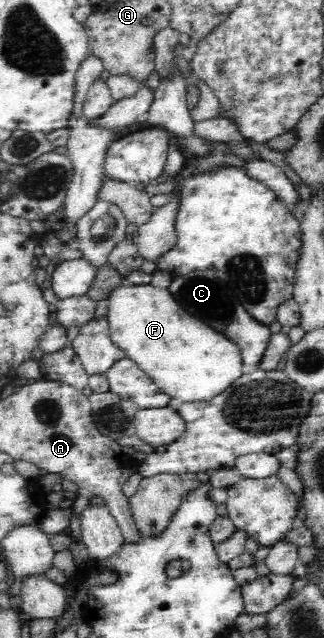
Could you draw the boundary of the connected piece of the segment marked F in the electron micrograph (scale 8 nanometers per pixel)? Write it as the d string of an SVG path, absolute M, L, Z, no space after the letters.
M134 284L129 287L120 286L111 293L108 300L111 339L123 349L127 358L135 362L161 388L163 394L169 396L172 403L209 401L243 375L243 357L236 343L183 311L168 288Z

